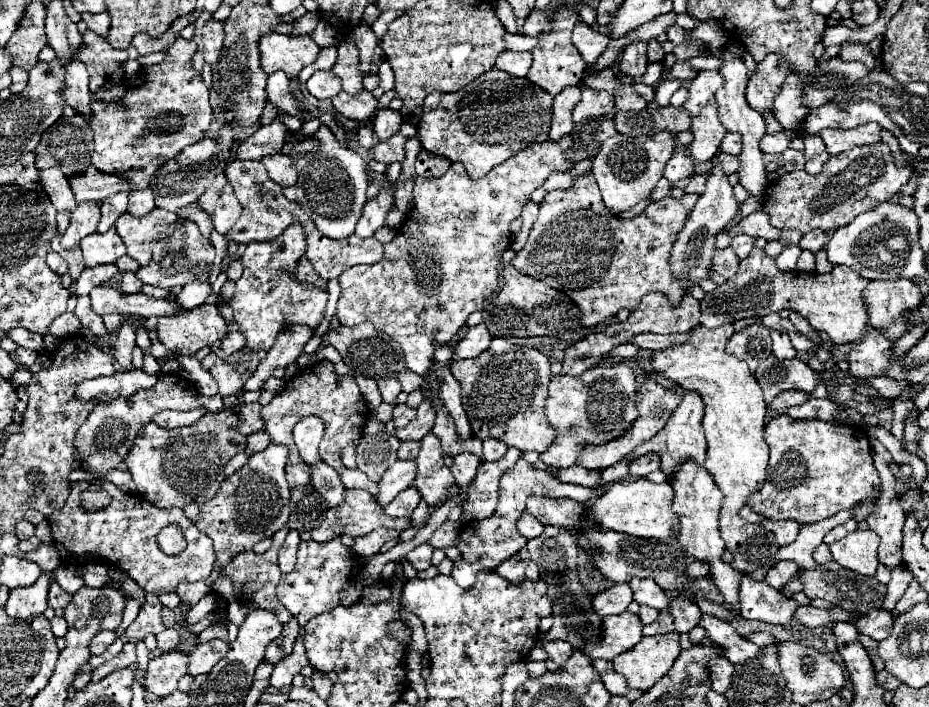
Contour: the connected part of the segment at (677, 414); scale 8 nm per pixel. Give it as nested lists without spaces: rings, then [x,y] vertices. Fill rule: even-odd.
[[[684,393],[682,403],[676,407],[676,411],[672,411],[672,415],[668,417],[668,423],[652,439],[640,443],[640,447],[632,451],[632,457],[640,457],[648,451],[656,451],[662,459],[662,471],[666,475],[676,471],[676,467],[686,459],[694,459],[696,463],[702,465],[706,459],[706,439],[704,439],[704,429],[702,429],[702,417],[704,417],[704,403],[700,395]]]

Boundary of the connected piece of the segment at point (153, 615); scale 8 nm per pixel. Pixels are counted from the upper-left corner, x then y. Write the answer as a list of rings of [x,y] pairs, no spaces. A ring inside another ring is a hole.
[[[146,593],[146,603],[144,607],[140,609],[138,617],[132,621],[132,625],[126,629],[126,637],[130,641],[140,641],[144,639],[148,633],[160,633],[164,631],[166,627],[162,625],[162,619],[160,619],[160,609],[162,609],[162,603],[158,601],[158,595],[154,593]]]

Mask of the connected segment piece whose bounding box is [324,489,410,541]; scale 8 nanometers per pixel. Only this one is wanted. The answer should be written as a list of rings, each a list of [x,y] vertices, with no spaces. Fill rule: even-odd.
[[[348,489],[344,505],[328,509],[324,517],[324,541],[344,533],[350,537],[366,535],[376,527],[406,531],[410,527],[410,519],[388,517],[382,513],[382,507],[376,503],[374,495],[362,489]]]

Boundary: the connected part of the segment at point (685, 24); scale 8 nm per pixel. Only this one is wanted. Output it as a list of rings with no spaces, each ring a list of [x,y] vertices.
[[[686,13],[678,15],[678,19],[676,19],[676,23],[678,23],[682,29],[696,29],[696,27],[700,27],[700,25],[704,25],[704,23],[710,23],[710,21],[714,21],[714,19],[708,19],[708,21],[700,21],[700,19],[694,19],[694,17],[686,15]]]

